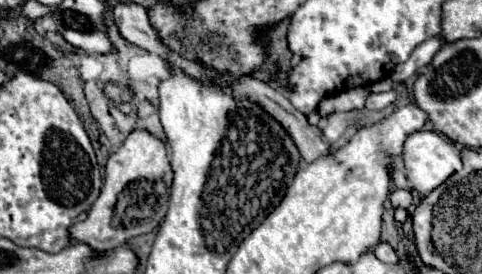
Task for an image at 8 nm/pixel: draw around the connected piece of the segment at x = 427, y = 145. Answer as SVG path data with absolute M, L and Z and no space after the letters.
M416 131L412 133L404 143L404 167L406 167L406 179L410 183L410 189L418 191L420 195L428 195L436 187L440 187L452 173L462 169L460 161L460 149L454 141L448 137L442 137L434 131Z

